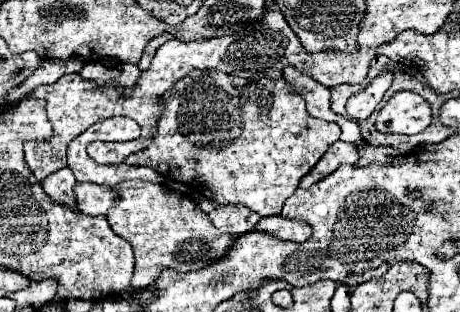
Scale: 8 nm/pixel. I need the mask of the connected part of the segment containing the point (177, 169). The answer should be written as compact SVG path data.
M197 71L187 75L171 93L159 119L159 131L151 145L125 159L129 165L145 165L165 179L189 185L215 203L239 203L261 217L279 215L287 197L297 189L303 175L315 167L323 153L341 135L339 125L319 121L307 113L303 97L287 91L285 79L243 81L219 71Z

